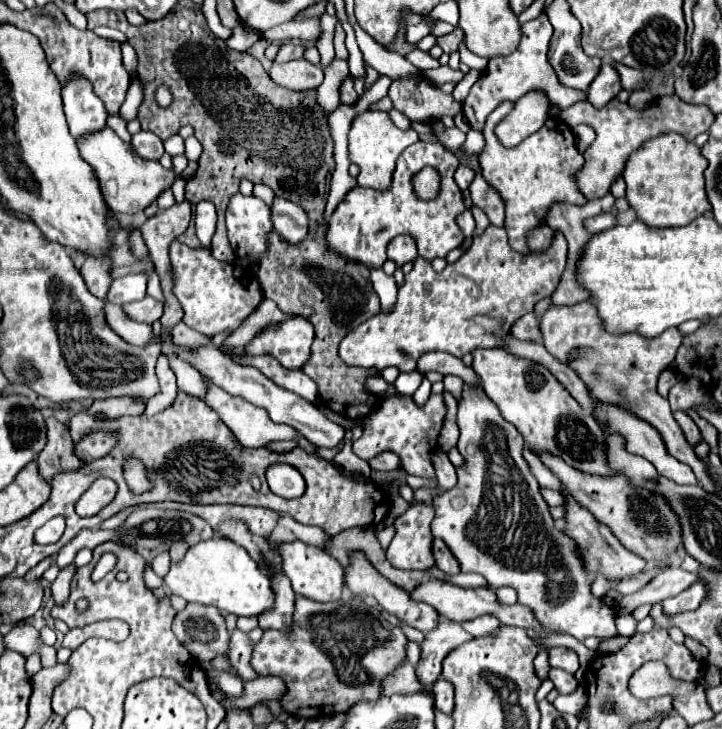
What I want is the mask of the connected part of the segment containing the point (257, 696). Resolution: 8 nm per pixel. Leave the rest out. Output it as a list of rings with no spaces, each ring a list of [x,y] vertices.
[[[259,677],[255,681],[245,681],[243,683],[243,695],[241,697],[233,697],[233,695],[225,695],[223,699],[227,701],[219,701],[223,705],[223,709],[231,709],[231,707],[253,707],[259,701],[271,701],[271,699],[279,699],[285,693],[285,683],[279,677]]]

